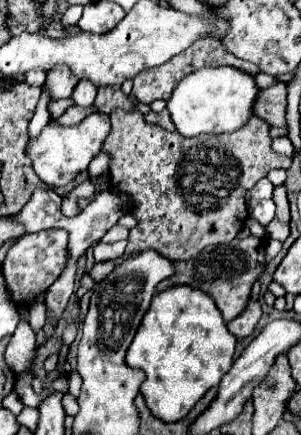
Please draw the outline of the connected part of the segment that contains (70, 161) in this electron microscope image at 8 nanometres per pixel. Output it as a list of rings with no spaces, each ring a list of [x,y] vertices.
[[[93,112],[89,114],[83,122],[79,122],[77,126],[65,128],[65,126],[57,126],[53,120],[43,128],[43,132],[39,134],[39,138],[31,138],[29,140],[29,156],[33,160],[33,168],[37,172],[37,176],[49,184],[49,186],[67,186],[71,180],[75,180],[75,176],[79,172],[85,172],[91,164],[91,160],[101,154],[103,150],[103,140],[109,136],[111,132],[111,120],[109,114],[101,114],[101,112]]]

